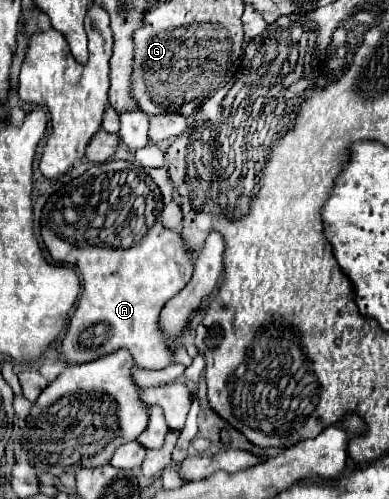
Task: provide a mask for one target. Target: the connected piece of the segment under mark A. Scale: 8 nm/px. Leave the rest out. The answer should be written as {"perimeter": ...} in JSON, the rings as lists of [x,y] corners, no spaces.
{"perimeter":[[[129,161],[93,165],[47,199],[41,215],[43,243],[55,261],[65,261],[77,267],[77,271],[81,267],[85,281],[77,311],[71,317],[59,349],[69,361],[95,361],[97,357],[115,353],[121,347],[133,353],[137,367],[161,369],[175,361],[175,347],[169,343],[159,325],[159,313],[163,305],[185,287],[185,281],[191,279],[195,255],[187,249],[187,245],[183,245],[181,233],[171,231],[161,223],[161,213],[163,197],[159,187],[145,175],[145,171],[135,171],[135,163]]]}

